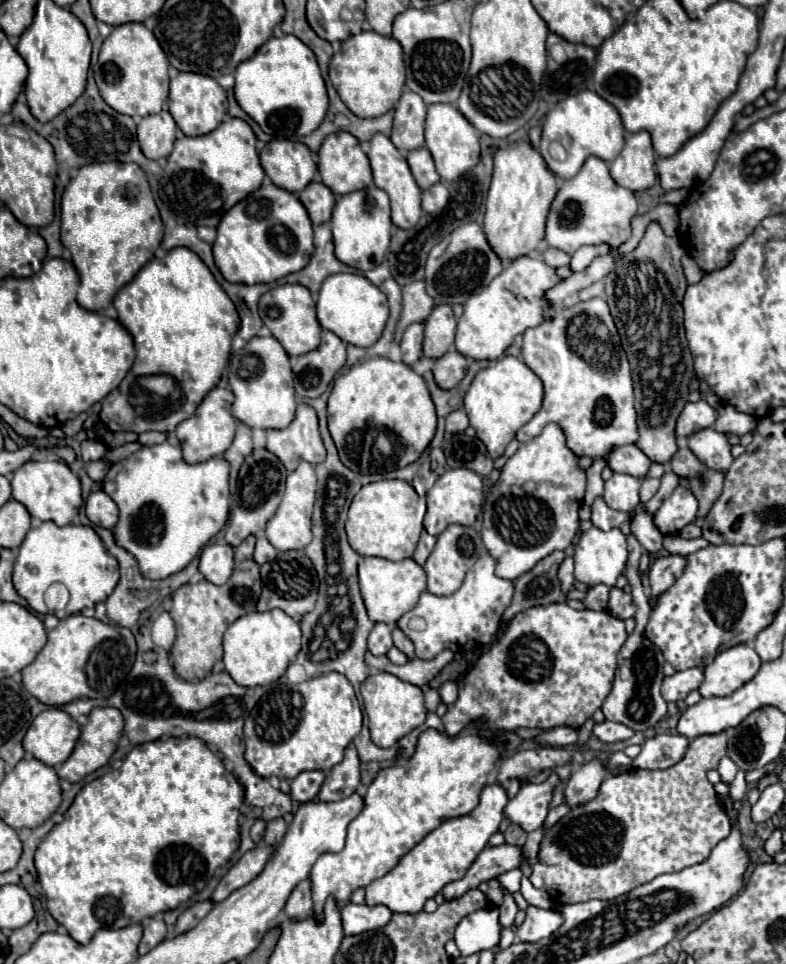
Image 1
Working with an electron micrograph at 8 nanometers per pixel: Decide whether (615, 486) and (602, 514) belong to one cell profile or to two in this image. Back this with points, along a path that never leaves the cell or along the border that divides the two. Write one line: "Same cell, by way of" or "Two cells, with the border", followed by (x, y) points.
Two cells, with the border (602, 497), (603, 500), (605, 500), (605, 502), (607, 503), (607, 506), (610, 506), (611, 508), (613, 508), (613, 510), (628, 512), (632, 515)

